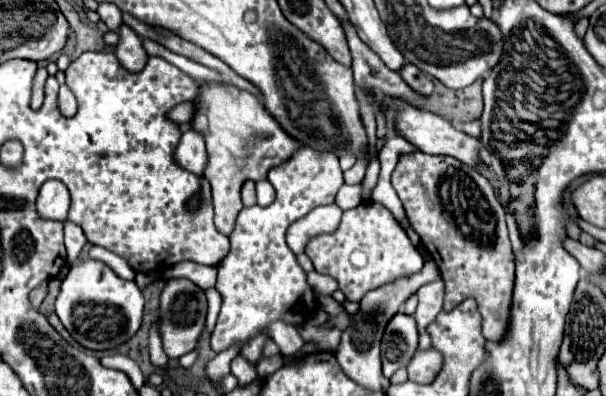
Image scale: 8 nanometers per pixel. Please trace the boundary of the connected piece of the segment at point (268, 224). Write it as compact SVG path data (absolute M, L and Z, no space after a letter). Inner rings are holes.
M310 148L296 150L286 162L268 172L268 180L276 190L276 200L262 208L244 208L236 219L236 226L230 234L230 252L218 264L218 292L222 296L222 308L214 334L210 338L212 350L220 352L234 342L242 342L242 356L248 362L258 362L262 358L262 346L266 336L262 328L278 318L290 318L300 310L308 314L314 312L312 290L306 282L306 272L298 268L294 252L286 244L286 230L292 222L306 216L312 208L332 204L336 192L344 184L338 156L318 154ZM282 290L290 304L282 304Z

